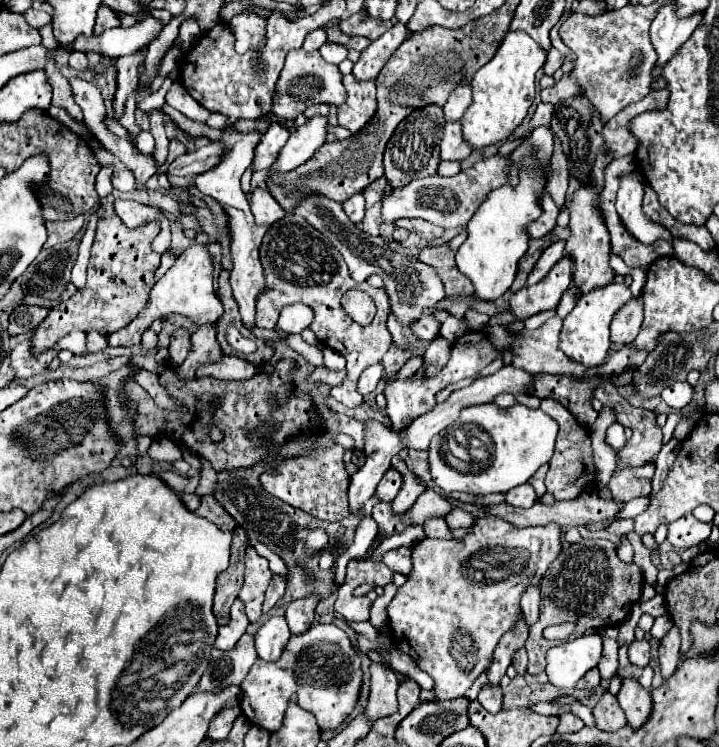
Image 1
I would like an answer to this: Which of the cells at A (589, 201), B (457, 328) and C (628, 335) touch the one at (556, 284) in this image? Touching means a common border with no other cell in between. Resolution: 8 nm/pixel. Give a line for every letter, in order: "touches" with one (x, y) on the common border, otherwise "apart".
A: touches (572, 267)
B: apart
C: apart

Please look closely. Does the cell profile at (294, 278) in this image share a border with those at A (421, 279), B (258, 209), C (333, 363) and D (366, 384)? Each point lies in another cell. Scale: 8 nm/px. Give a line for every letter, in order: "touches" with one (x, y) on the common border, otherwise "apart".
A: touches (332, 244)
B: touches (277, 220)
C: touches (339, 353)
D: touches (360, 375)

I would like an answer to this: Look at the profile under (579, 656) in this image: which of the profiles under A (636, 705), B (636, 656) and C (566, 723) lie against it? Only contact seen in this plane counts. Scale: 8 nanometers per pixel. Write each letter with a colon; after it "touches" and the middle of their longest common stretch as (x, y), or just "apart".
A: apart
B: apart
C: apart

